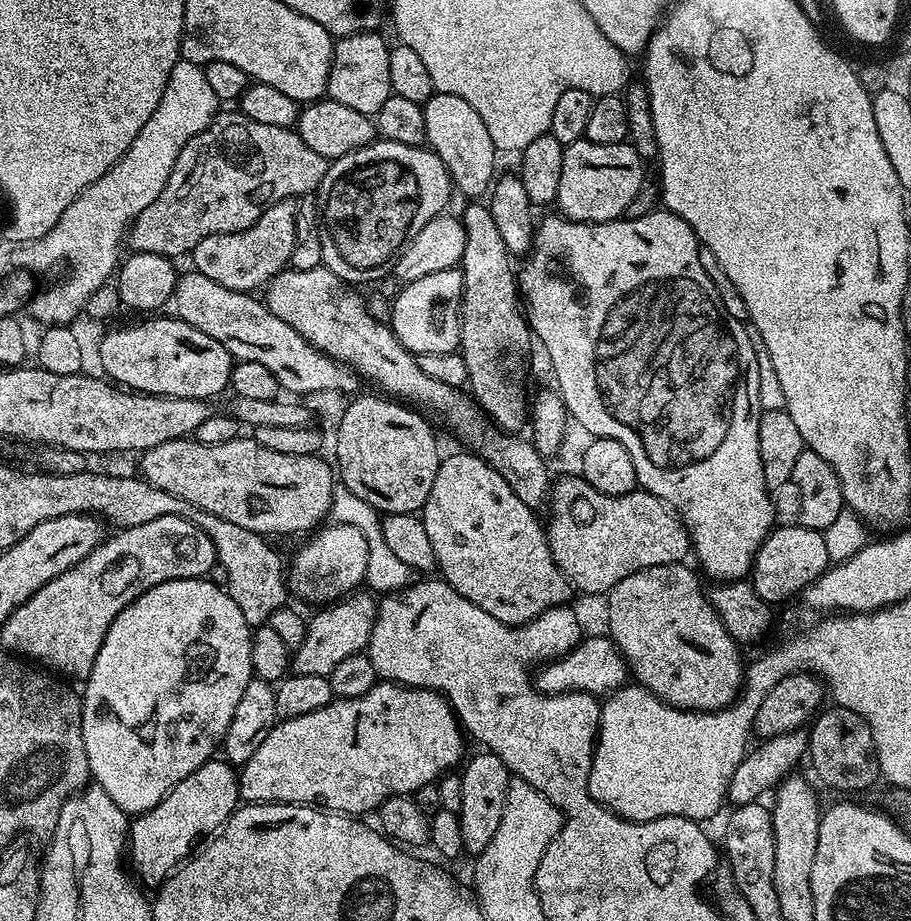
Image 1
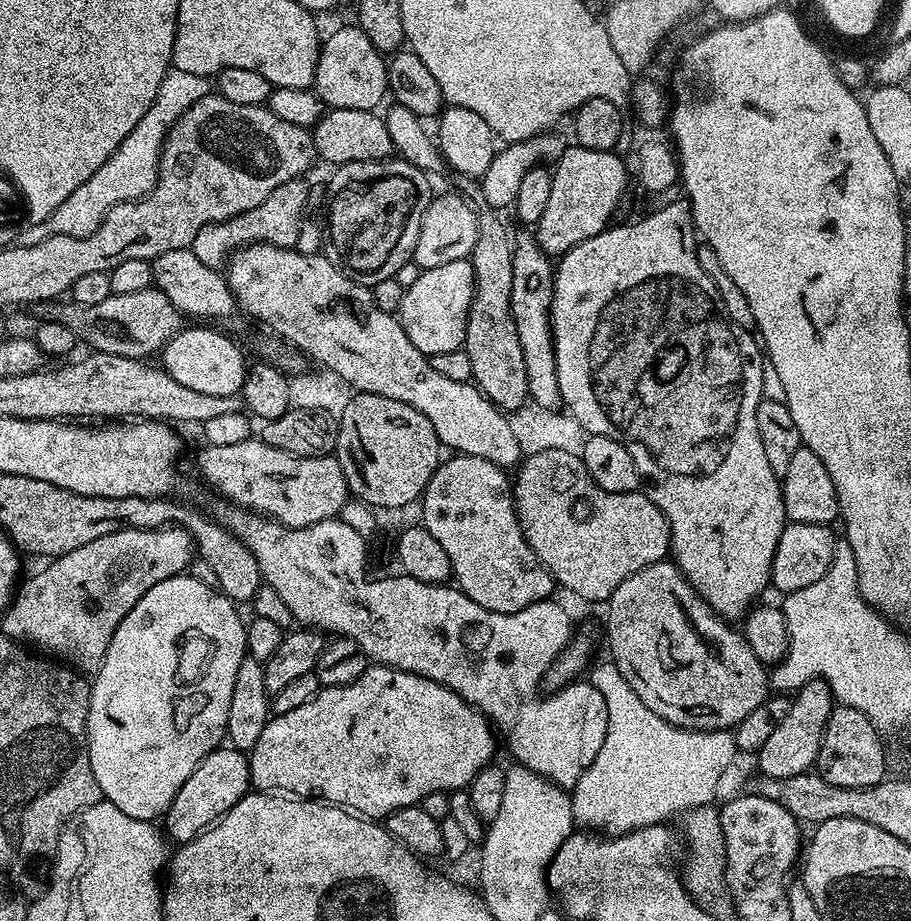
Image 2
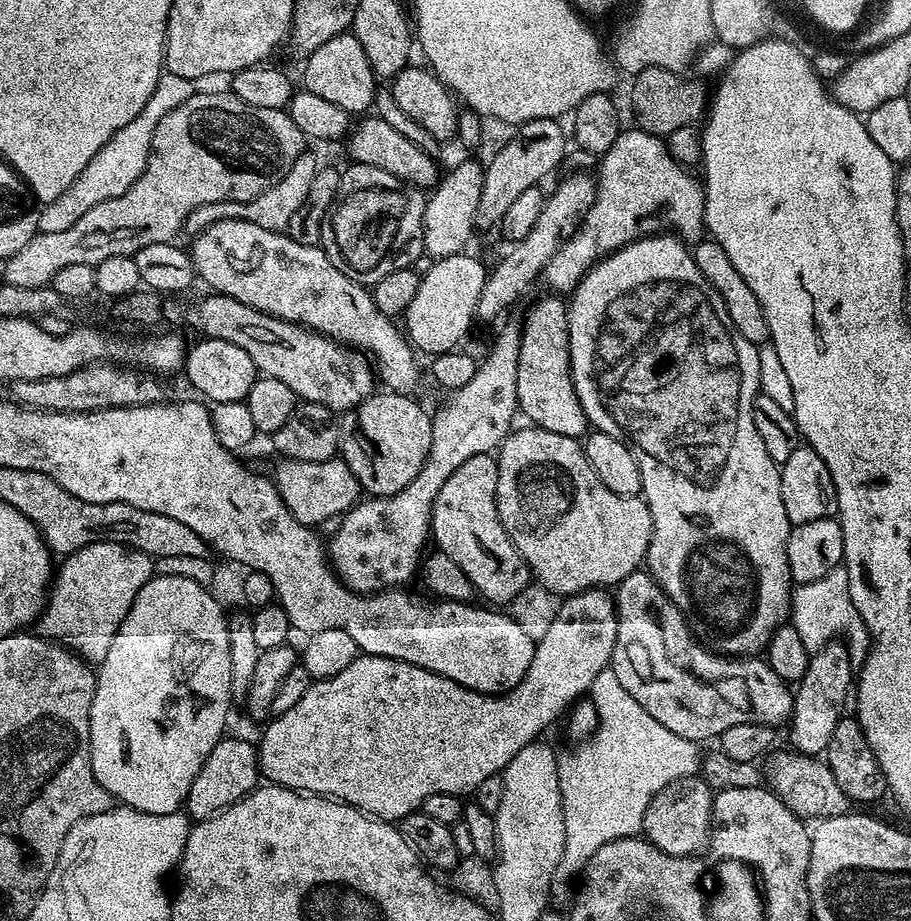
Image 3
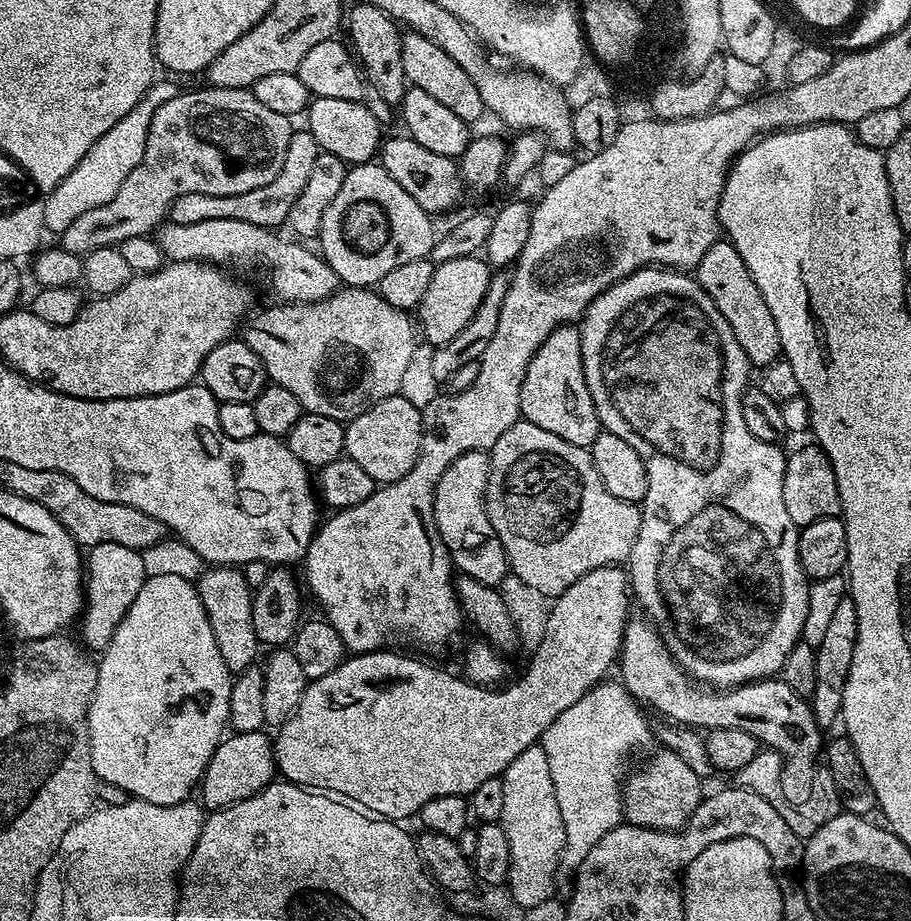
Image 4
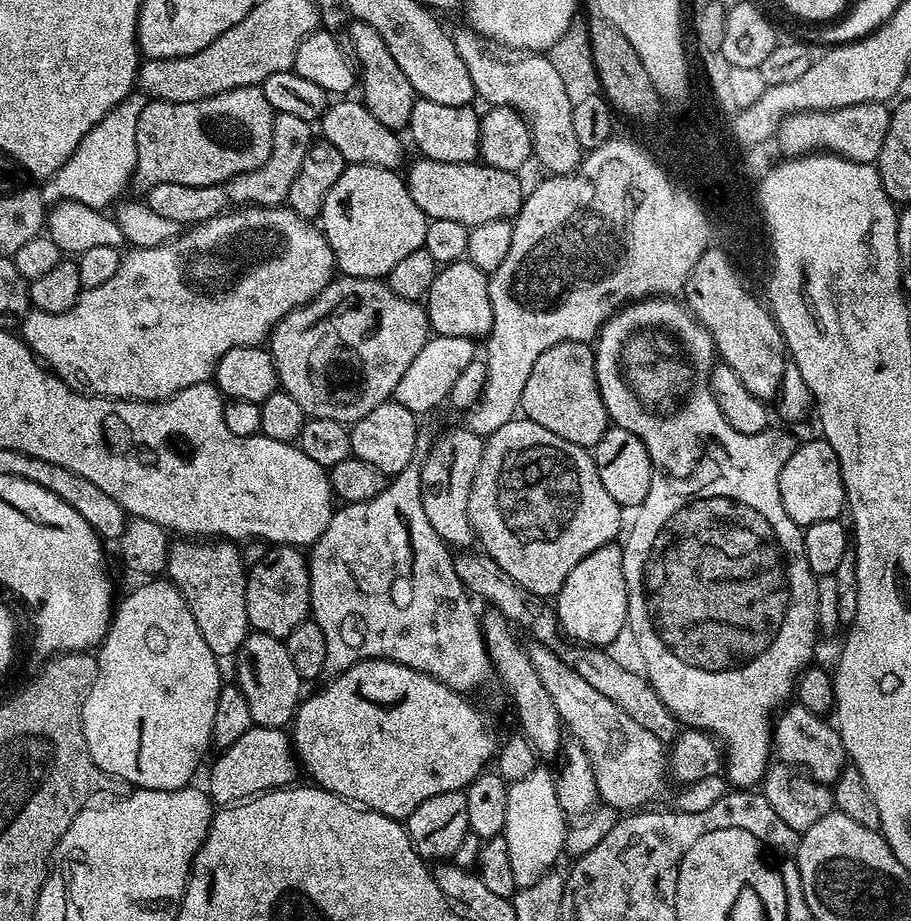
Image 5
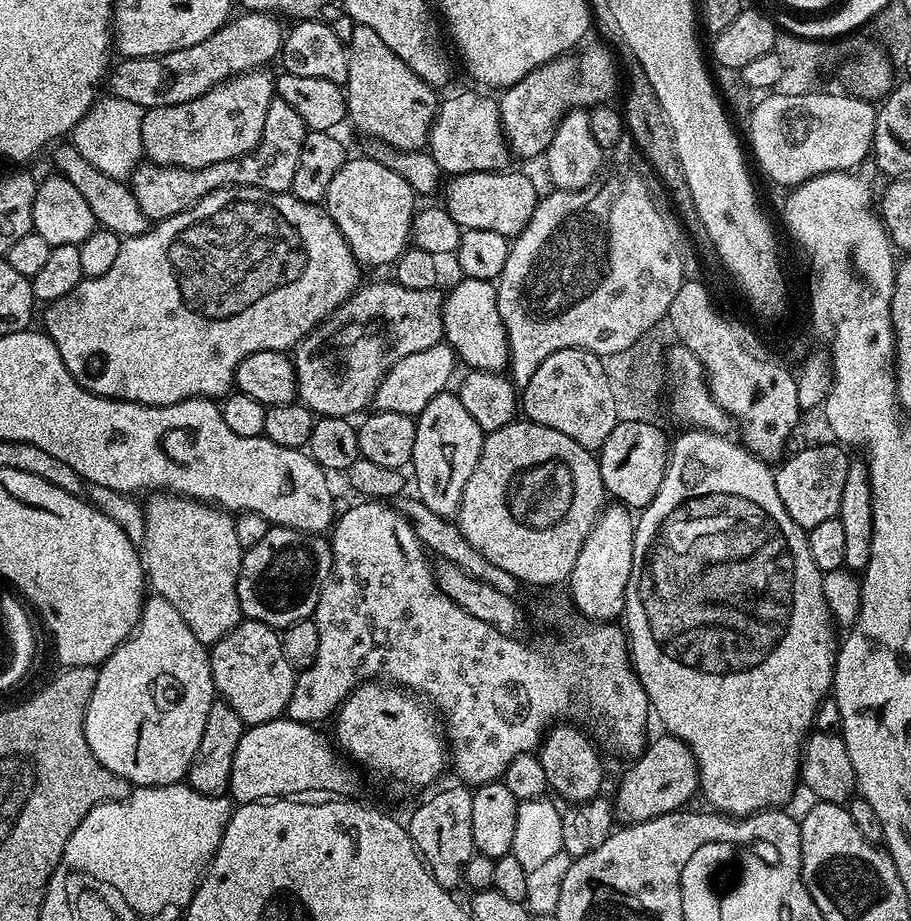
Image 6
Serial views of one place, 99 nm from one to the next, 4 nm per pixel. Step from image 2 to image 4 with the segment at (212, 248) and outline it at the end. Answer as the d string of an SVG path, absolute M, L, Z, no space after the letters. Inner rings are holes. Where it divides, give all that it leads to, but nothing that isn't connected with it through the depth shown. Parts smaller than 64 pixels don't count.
M306 130L293 131L290 146L286 149L286 162L282 162L282 170L274 182L266 182L266 186L258 186L256 190L246 190L246 194L182 194L182 198L172 204L167 219L174 224L189 224L210 222L210 218L230 218L238 222L250 222L259 228L283 229L288 222L290 206L294 206L298 194L302 194L319 153L320 147L318 142L314 142L314 134Z

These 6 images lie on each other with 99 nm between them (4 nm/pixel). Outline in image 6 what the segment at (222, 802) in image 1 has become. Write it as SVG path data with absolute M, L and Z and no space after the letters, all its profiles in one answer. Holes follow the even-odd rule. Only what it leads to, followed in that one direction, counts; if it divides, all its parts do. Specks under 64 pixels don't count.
M287 718L245 727L238 750L234 750L234 766L230 766L227 795L237 805L312 794L308 792L351 797L356 788L351 772L353 769L334 747L333 741L329 737L327 740L320 730L307 722Z

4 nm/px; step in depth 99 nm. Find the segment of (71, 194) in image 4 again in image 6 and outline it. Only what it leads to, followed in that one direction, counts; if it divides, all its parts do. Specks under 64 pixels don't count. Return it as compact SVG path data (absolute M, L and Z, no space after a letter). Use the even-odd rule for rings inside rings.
M101 95L90 111L78 122L76 129L70 133L70 143L80 151L82 158L86 158L86 162L102 170L102 174L110 174L110 178L115 180L127 181L144 156L142 146L144 113L145 109L134 106L134 102L126 102L126 98Z

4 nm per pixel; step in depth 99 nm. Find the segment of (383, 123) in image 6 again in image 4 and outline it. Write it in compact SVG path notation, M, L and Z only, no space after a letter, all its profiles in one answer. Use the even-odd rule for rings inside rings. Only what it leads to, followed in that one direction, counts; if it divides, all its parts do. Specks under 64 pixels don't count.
M364 2L364 4L354 5L352 9L350 7L347 9L346 28L347 26L349 36L347 39L358 57L358 63L371 91L373 88L386 103L393 106L399 105L404 99L406 81L400 48L402 32L397 22L378 6L374 6L371 2Z

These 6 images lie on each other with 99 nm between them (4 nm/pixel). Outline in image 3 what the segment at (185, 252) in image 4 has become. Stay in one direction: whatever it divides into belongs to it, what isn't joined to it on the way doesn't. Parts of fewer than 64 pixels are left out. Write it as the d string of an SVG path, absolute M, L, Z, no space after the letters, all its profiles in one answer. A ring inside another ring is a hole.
M219 220L193 240L196 241L190 247L192 268L201 281L204 279L212 287L209 289L213 293L238 298L238 302L246 302L246 306L254 306L254 310L262 310L286 322L301 324L312 332L321 332L337 344L359 350L374 361L379 383L385 389L405 394L415 393L415 388L420 384L420 368L416 365L417 353L407 335L401 331L393 317L382 314L382 310L374 306L372 293L365 285L346 278L346 274L334 266L332 256L323 247L302 246L284 232L262 230L262 226L254 226L254 222L245 220Z

